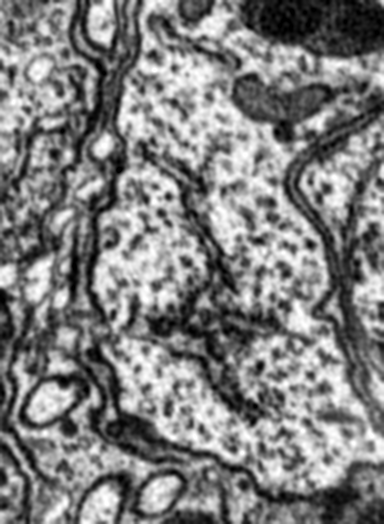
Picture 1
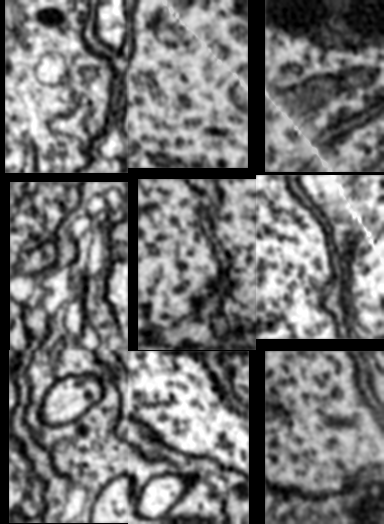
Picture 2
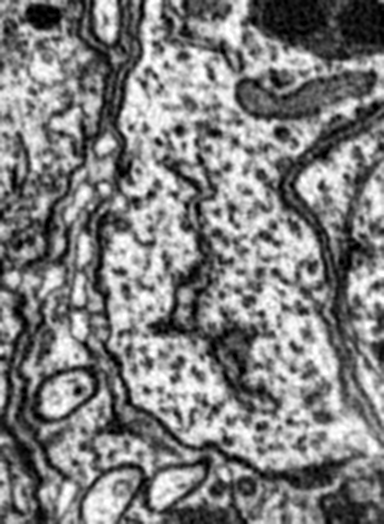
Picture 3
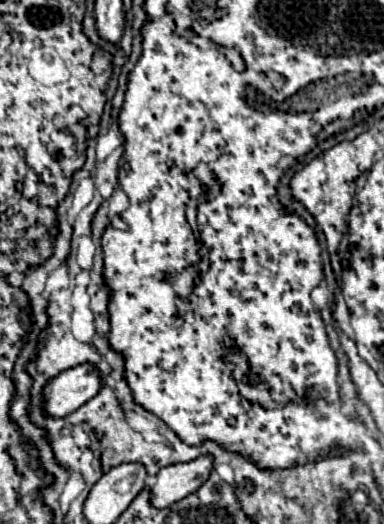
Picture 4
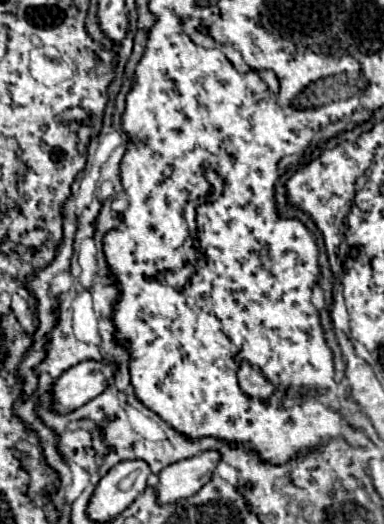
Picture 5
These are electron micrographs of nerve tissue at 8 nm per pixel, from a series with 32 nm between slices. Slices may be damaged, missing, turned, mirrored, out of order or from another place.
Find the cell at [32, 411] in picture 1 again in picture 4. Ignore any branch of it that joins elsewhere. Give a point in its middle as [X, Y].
[63, 395]

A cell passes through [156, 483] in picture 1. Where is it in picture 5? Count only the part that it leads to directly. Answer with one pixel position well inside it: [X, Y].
[178, 482]

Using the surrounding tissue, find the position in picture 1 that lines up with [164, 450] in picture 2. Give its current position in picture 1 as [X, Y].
[168, 445]

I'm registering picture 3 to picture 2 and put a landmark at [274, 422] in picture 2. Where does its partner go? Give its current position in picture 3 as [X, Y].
[263, 416]

